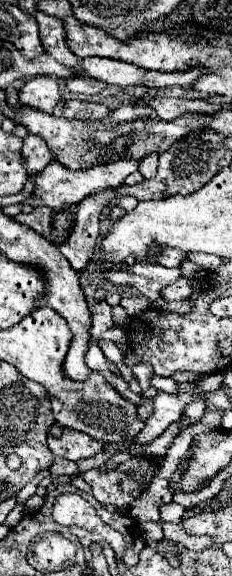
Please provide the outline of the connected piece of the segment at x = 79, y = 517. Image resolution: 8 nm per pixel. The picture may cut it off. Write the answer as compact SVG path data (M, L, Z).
M61 494L53 506L53 518L55 518L55 522L59 522L63 526L81 526L81 528L101 534L111 544L111 548L121 556L123 536L117 530L113 530L111 526L107 526L83 496Z

